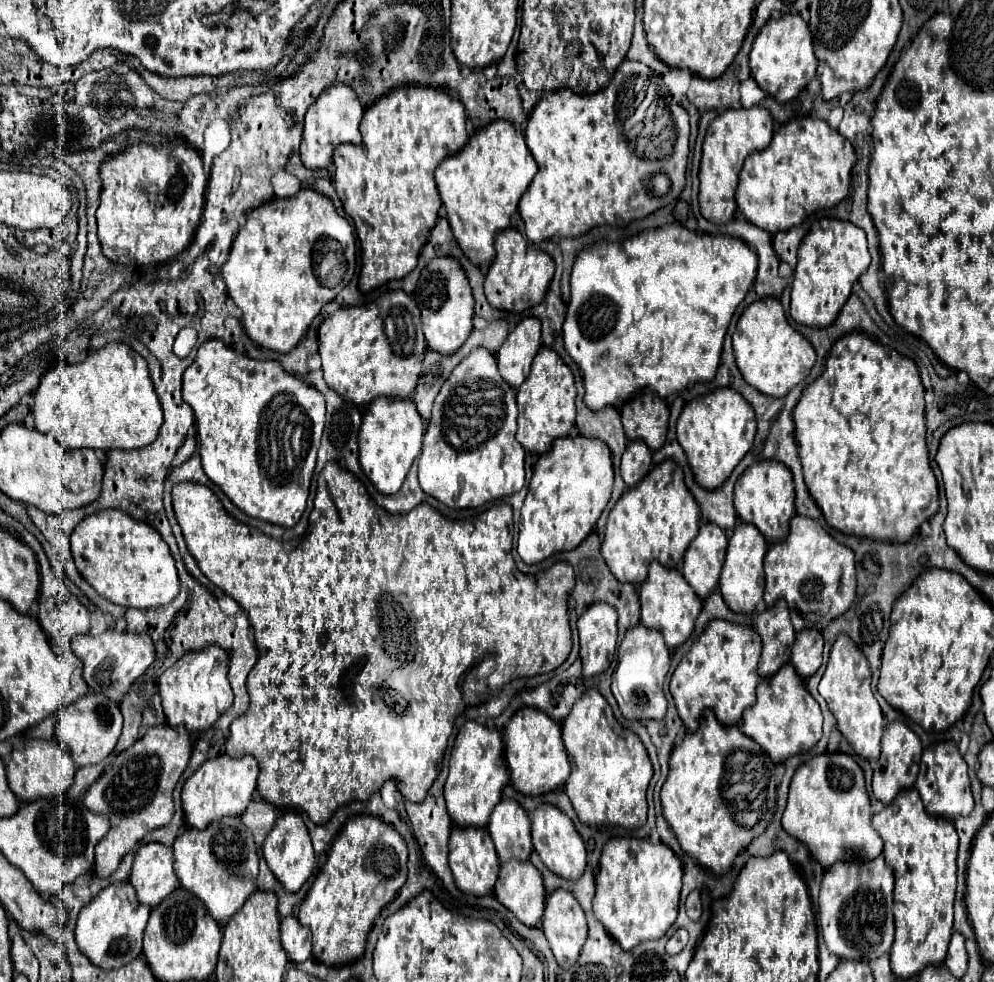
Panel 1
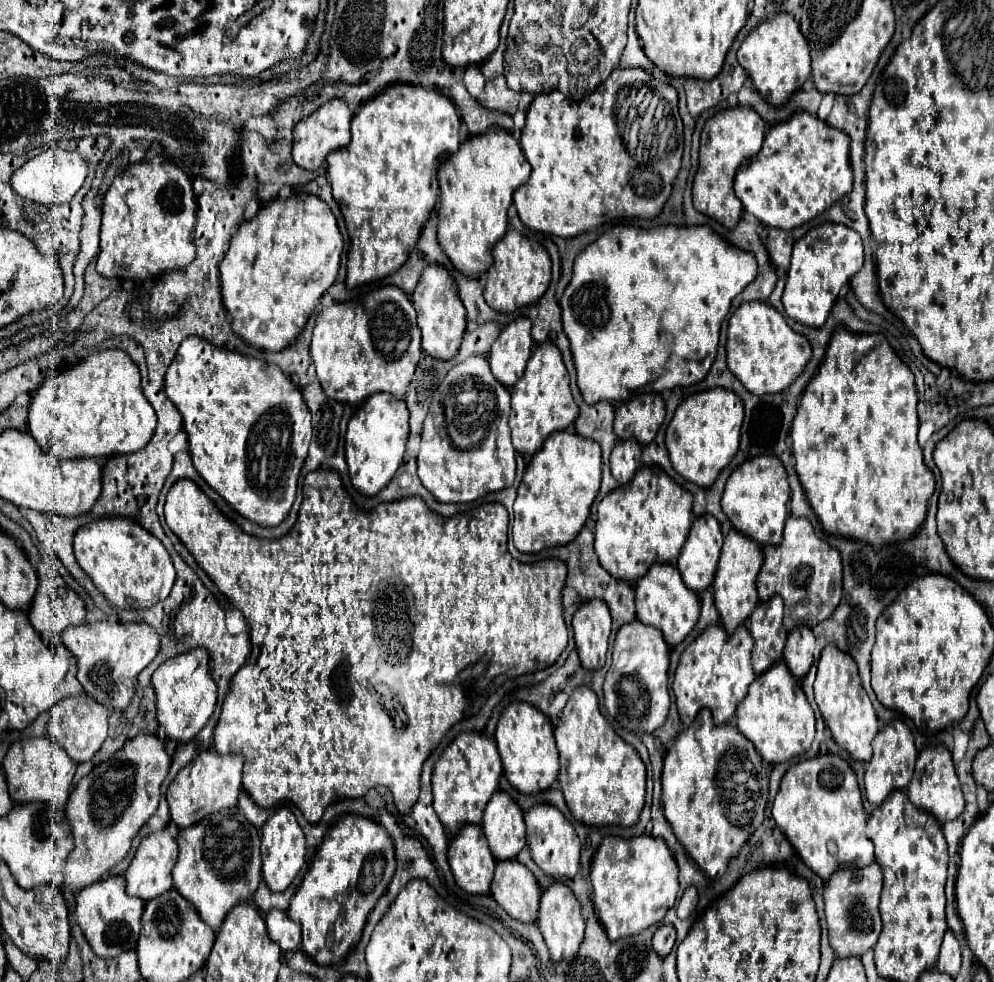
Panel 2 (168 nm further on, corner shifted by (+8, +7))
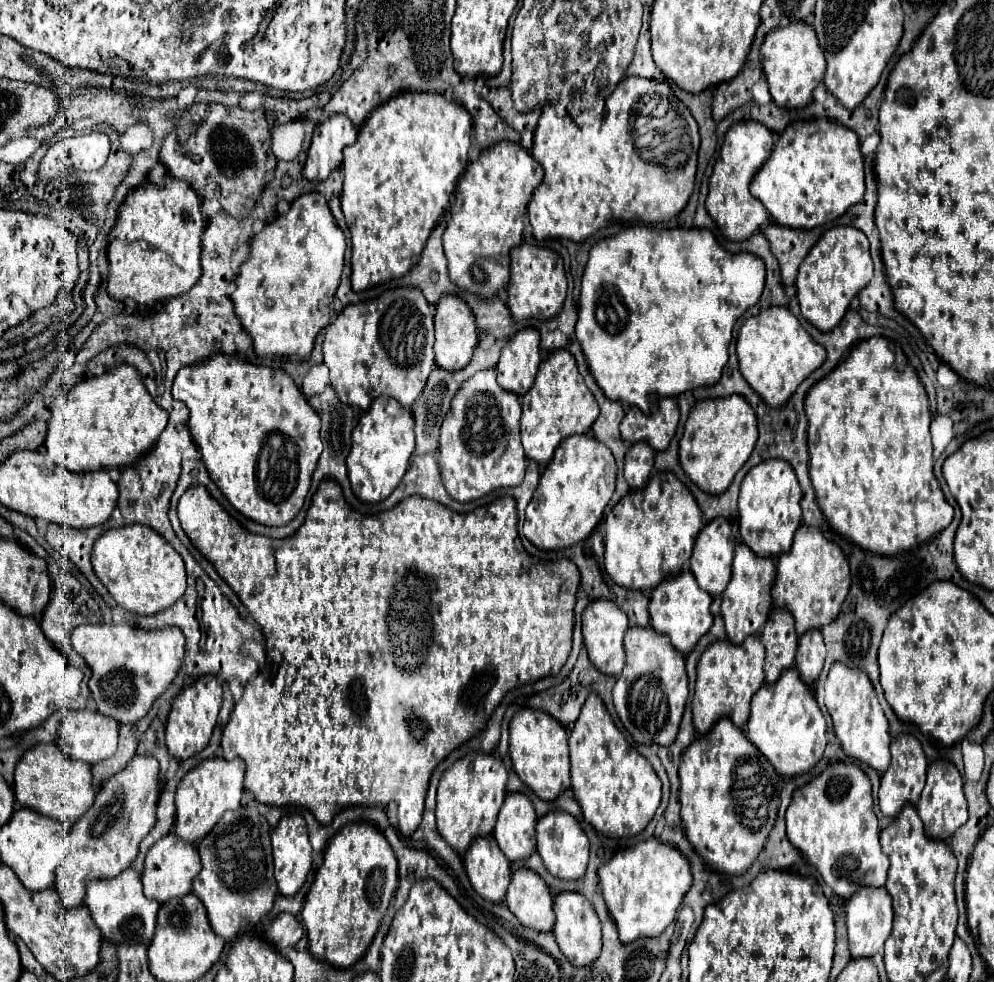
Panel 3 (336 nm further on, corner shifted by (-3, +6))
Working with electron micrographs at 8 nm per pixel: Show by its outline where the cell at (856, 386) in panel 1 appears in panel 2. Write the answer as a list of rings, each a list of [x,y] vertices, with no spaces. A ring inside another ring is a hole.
[[[837,329],[835,331],[835,335],[833,335],[833,339],[829,341],[829,347],[827,347],[827,357],[825,357],[825,361],[821,363],[821,367],[819,367],[819,373],[809,381],[809,385],[805,387],[805,391],[803,391],[803,395],[801,395],[801,401],[799,401],[799,409],[797,409],[797,415],[795,415],[795,419],[793,419],[793,425],[791,425],[791,449],[793,449],[793,457],[795,457],[795,469],[797,469],[797,475],[799,475],[799,481],[801,481],[801,485],[803,485],[803,491],[805,491],[805,495],[807,495],[807,499],[809,499],[809,503],[811,503],[811,507],[813,507],[813,511],[817,513],[817,517],[819,517],[819,521],[821,521],[821,525],[823,525],[823,529],[829,533],[829,535],[839,535],[839,537],[847,537],[847,539],[855,539],[855,541],[865,541],[865,543],[869,543],[869,545],[873,545],[873,547],[877,547],[877,551],[879,551],[879,547],[883,545],[889,545],[889,543],[895,543],[895,541],[905,541],[905,539],[909,539],[919,527],[921,527],[921,523],[925,521],[925,515],[927,515],[927,503],[929,503],[929,499],[931,499],[931,495],[933,495],[933,491],[935,491],[935,477],[933,477],[933,473],[925,467],[925,463],[923,463],[923,453],[921,453],[921,447],[917,445],[917,425],[919,425],[919,419],[917,419],[917,391],[915,391],[915,381],[913,381],[913,373],[911,373],[911,369],[895,355],[895,351],[891,349],[891,345],[887,343],[887,339],[881,335],[881,333],[873,333],[873,335],[857,335],[857,333],[851,333],[851,331],[845,331],[845,329]]]

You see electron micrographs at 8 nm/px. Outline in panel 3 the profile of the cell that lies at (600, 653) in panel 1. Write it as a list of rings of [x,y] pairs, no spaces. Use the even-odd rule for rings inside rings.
[[[600,598],[592,600],[586,610],[582,612],[582,634],[584,634],[584,646],[588,650],[588,656],[600,672],[610,676],[620,676],[626,656],[624,656],[624,634],[628,630],[628,618],[620,608],[616,608],[616,602]]]

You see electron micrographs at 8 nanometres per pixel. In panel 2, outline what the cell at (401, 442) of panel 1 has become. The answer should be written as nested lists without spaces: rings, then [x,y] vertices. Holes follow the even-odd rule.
[[[389,393],[371,395],[363,407],[351,417],[345,435],[345,461],[349,467],[349,477],[353,487],[373,497],[377,491],[389,485],[401,459],[405,455],[405,441],[409,437],[409,411],[401,399],[393,399]]]

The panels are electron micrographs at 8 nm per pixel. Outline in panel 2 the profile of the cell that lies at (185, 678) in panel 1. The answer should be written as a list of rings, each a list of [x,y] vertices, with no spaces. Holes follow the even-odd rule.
[[[197,647],[193,651],[167,659],[153,673],[153,687],[157,697],[157,721],[163,727],[165,737],[177,743],[191,741],[203,729],[217,703],[217,685],[211,679],[207,651]]]

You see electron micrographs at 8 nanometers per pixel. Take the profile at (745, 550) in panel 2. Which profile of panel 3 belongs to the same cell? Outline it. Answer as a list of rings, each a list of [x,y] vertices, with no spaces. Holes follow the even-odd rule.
[[[744,542],[736,546],[734,552],[734,568],[732,568],[732,580],[728,588],[722,592],[722,618],[726,624],[726,634],[732,644],[740,644],[746,636],[760,632],[764,626],[764,620],[768,618],[768,612],[772,608],[772,582],[776,578],[776,566],[770,558],[756,556]]]

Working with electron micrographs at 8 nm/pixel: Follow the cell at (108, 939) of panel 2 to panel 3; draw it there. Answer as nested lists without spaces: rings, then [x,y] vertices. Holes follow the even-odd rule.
[[[134,868],[124,870],[116,878],[100,878],[90,880],[86,886],[86,908],[90,910],[96,926],[100,928],[102,936],[114,944],[150,944],[154,926],[156,926],[156,912],[160,904],[156,900],[148,900],[142,894],[142,880]]]

